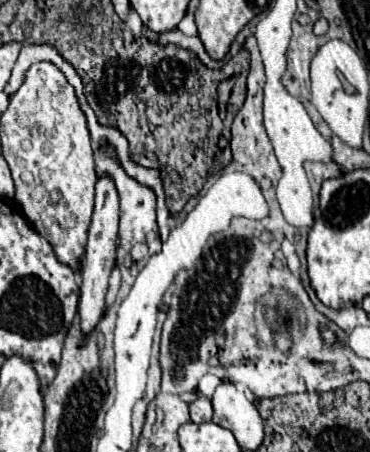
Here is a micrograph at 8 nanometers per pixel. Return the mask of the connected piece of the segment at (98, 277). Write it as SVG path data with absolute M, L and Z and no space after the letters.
M99 178L95 186L95 212L89 226L89 240L83 256L83 272L81 272L81 298L79 298L79 318L81 332L89 336L105 310L105 296L109 288L109 276L115 268L115 250L117 250L117 224L119 224L119 198L113 182L109 178Z

